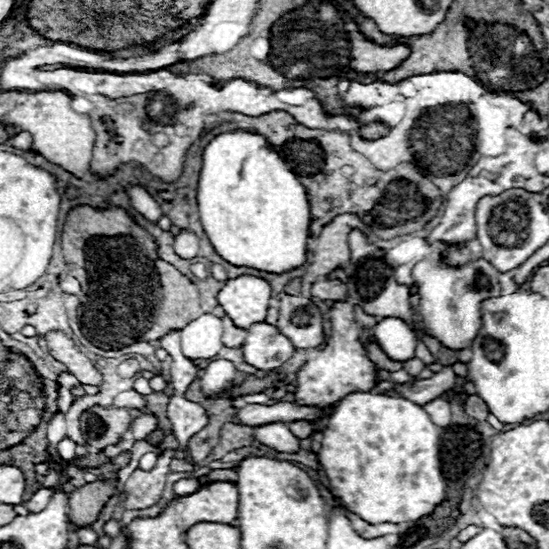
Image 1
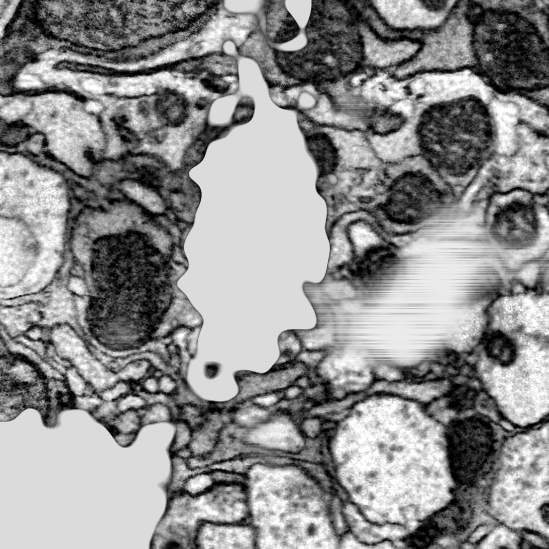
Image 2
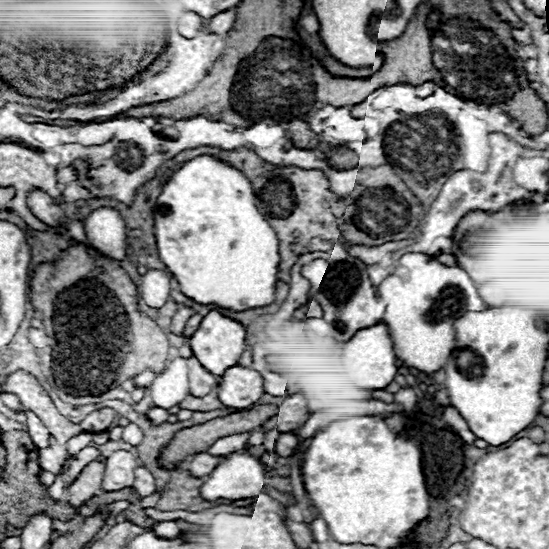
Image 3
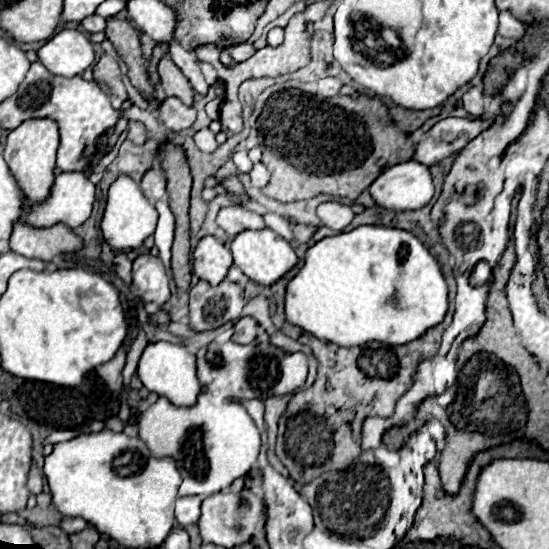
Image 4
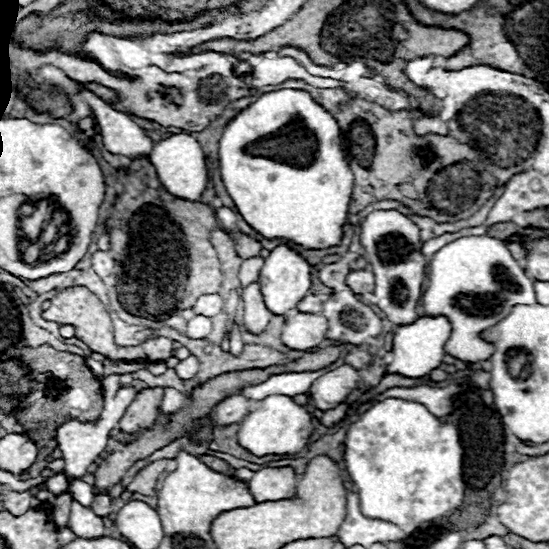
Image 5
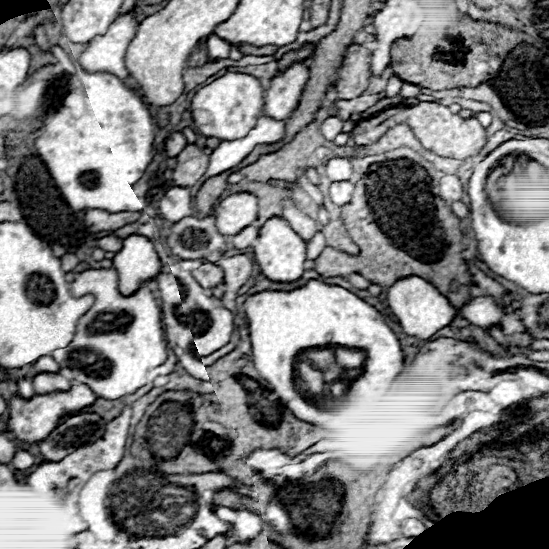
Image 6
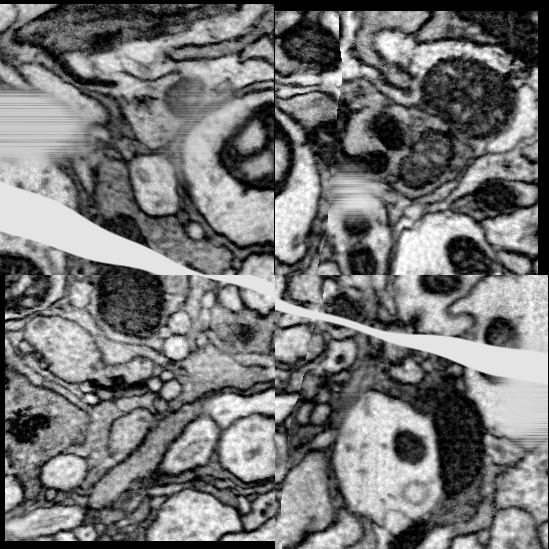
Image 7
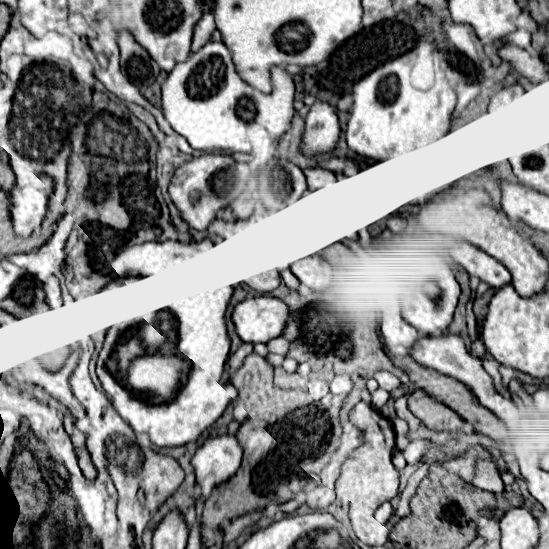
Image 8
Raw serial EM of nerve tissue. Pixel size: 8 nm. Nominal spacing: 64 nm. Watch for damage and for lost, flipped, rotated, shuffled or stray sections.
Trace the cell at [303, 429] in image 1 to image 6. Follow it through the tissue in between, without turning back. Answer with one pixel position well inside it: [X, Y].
[174, 143]

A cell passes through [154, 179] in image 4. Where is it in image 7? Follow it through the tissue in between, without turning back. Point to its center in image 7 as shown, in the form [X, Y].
[194, 448]

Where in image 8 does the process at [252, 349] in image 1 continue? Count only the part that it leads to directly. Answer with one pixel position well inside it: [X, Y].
[313, 271]

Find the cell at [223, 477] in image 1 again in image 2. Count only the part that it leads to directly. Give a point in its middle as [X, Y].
[220, 477]

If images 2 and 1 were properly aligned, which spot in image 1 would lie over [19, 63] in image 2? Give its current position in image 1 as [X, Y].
[12, 60]

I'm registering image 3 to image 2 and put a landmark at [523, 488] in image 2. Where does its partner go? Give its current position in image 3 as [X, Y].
[496, 503]

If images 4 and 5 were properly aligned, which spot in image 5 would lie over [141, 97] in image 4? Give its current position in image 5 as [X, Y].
[162, 443]

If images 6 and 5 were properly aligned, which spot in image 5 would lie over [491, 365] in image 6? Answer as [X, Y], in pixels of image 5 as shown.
[140, 82]

